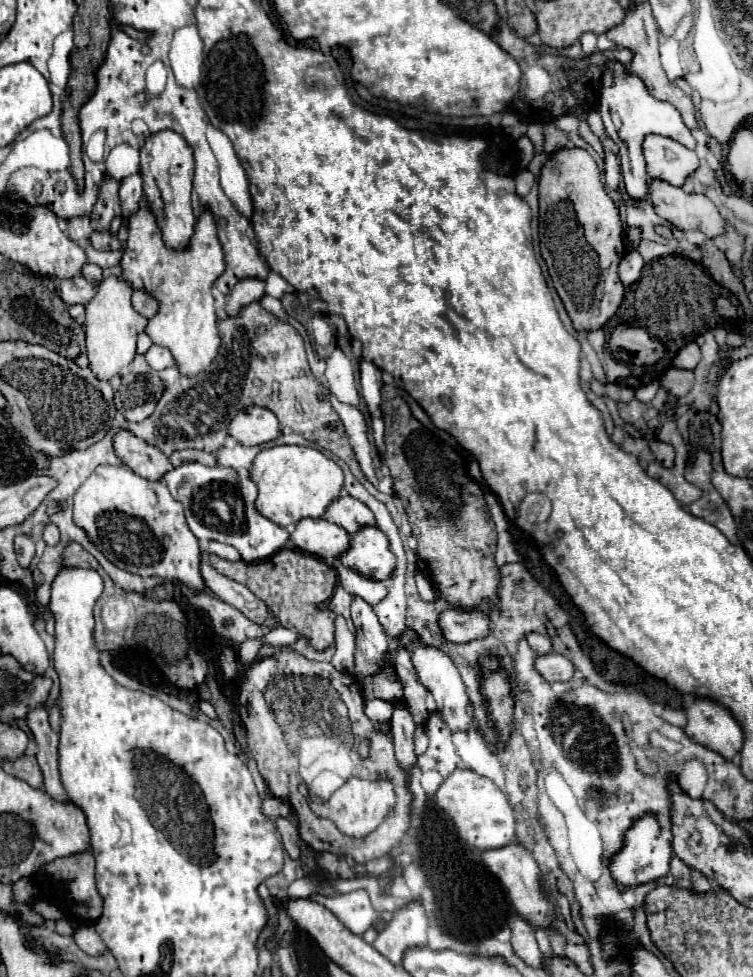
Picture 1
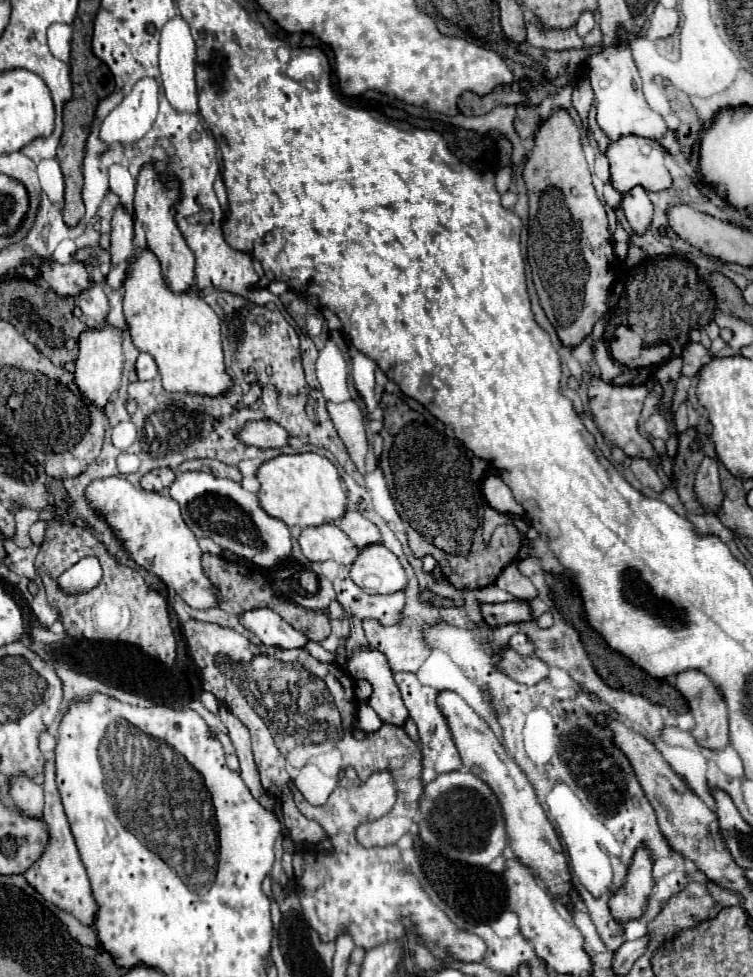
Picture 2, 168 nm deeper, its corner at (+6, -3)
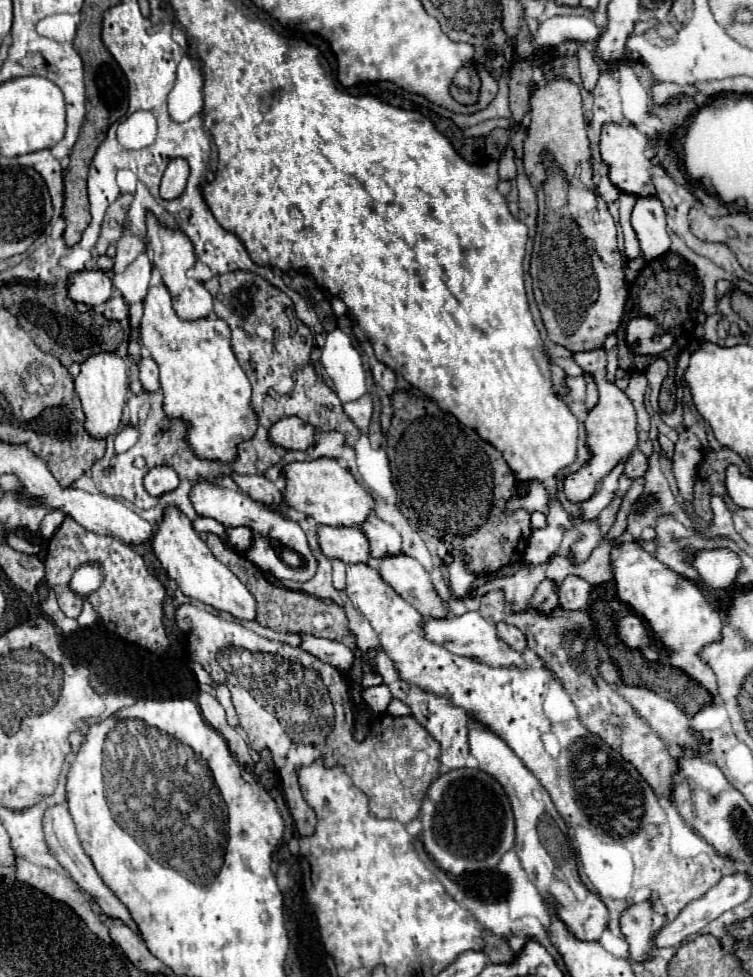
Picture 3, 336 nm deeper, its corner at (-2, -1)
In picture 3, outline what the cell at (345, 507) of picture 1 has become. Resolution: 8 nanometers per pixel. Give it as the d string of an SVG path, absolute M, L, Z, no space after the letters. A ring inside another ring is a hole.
M370 513L368 519L360 525L360 531L362 531L362 533L368 537L368 541L370 541L370 557L382 559L382 557L386 557L388 553L390 553L390 555L400 553L400 543L402 543L402 539L400 539L398 531L396 531L392 525L388 525L388 523L384 523L382 519L378 519L374 513Z

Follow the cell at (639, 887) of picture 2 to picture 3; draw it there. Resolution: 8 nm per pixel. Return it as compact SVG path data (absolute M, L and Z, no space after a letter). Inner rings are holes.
M652 899L634 903L626 911L622 911L620 927L630 945L632 959L644 961L650 955L650 951L654 951L652 937L662 925L666 925L666 917L654 911Z

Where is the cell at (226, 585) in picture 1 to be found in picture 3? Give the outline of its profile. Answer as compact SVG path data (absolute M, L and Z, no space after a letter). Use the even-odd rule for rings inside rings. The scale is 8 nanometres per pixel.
M300 635L300 647L308 653L312 653L314 657L318 657L324 663L334 665L336 669L342 669L344 673L352 667L354 661L354 653L352 649L348 649L344 643L340 641L330 641L330 639L322 639L322 637L314 637L314 635Z

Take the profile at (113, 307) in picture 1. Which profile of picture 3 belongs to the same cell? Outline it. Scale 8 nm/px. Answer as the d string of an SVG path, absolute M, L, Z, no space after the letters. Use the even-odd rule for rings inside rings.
M94 353L82 363L82 371L74 379L74 385L86 413L86 431L96 439L116 433L128 395L128 363L116 353Z

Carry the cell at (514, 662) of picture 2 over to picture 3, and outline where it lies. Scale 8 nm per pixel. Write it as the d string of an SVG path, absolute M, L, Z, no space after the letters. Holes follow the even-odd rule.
M466 613L464 621L458 617L444 617L444 619L428 619L424 621L424 633L430 641L444 645L448 651L462 655L462 657L470 657L478 663L484 663L488 667L512 667L512 669L528 669L528 661L524 659L522 653L518 653L516 649L510 649L510 645L506 645L498 633L496 633L496 625L488 623L480 613Z

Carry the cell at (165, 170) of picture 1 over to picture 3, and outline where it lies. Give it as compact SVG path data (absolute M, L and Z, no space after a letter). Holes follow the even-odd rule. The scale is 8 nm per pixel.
M150 211L146 213L146 227L148 227L150 247L154 251L154 265L162 273L162 281L164 281L164 285L168 287L168 291L172 295L172 303L174 303L176 313L182 319L208 317L212 313L212 295L206 291L204 283L200 283L198 279L190 279L186 275L188 269L192 269L194 263L198 261L194 245L190 243L190 239L180 229L172 229L172 227L166 227L164 223L160 223Z

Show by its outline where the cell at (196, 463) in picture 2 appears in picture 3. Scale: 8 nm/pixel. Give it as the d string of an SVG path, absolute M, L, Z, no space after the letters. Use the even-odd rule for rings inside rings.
M232 471L230 477L244 493L254 497L256 501L262 501L262 503L270 505L272 509L278 509L278 505L282 503L282 493L264 475L240 475L240 473Z

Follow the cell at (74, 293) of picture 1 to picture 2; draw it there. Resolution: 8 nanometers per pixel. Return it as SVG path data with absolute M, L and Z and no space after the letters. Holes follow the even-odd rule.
M98 283L92 285L90 289L86 289L84 293L80 293L76 297L76 305L82 309L82 313L86 317L90 317L96 323L102 323L108 317L108 311L110 311L106 293L104 293L102 285L98 285Z

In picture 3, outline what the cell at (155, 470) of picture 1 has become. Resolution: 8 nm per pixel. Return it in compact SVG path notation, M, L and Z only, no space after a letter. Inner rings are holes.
M154 467L144 477L144 487L152 497L160 497L162 493L168 493L176 489L180 483L178 473L172 467Z

